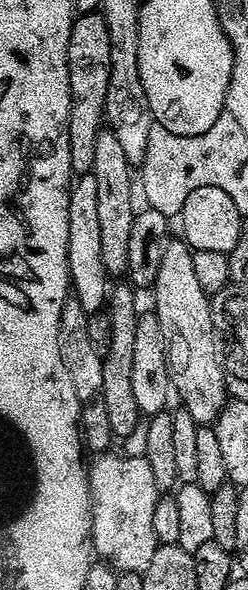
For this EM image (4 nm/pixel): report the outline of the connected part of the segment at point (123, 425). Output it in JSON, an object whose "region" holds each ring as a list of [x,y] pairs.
{"region":[[[122,281],[110,288],[105,304],[105,313],[111,322],[111,340],[107,350],[102,352],[101,400],[105,405],[106,416],[115,437],[131,435],[140,430],[141,413],[137,409],[137,400],[133,398],[133,340],[137,334],[137,321],[140,312],[135,311],[136,288],[130,282]]]}

